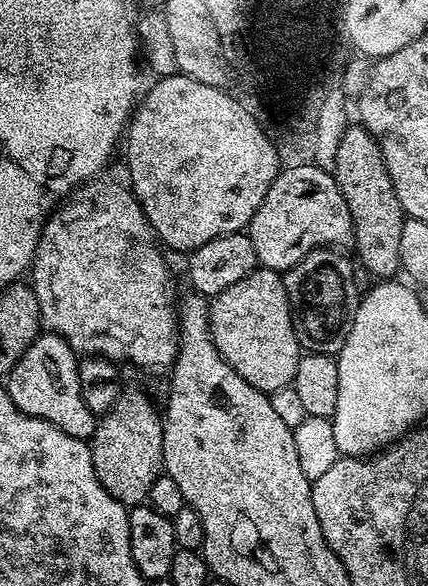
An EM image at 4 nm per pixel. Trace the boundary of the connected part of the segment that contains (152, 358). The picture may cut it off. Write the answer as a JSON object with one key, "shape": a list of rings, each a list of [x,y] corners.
{"shape":[[[94,178],[88,184],[82,184],[73,189],[64,201],[53,209],[49,215],[49,221],[43,226],[37,253],[33,255],[31,265],[31,287],[35,298],[39,298],[39,310],[41,311],[42,325],[48,331],[57,335],[72,346],[73,351],[85,358],[104,358],[114,362],[126,360],[137,368],[165,368],[172,369],[173,360],[177,356],[177,306],[179,303],[179,291],[173,285],[173,276],[165,265],[166,253],[159,243],[156,232],[149,225],[145,217],[145,211],[141,209],[140,202],[124,183],[112,184],[106,178]]]}

